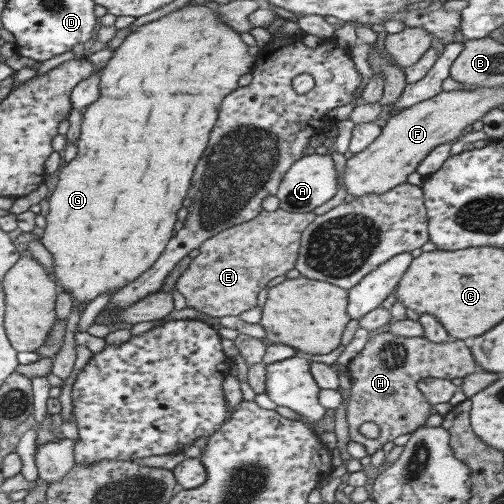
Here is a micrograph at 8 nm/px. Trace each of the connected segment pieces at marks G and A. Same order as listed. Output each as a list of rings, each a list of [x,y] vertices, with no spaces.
[[[204,4],[184,5],[184,7],[172,11],[157,20],[148,21],[138,27],[135,31],[126,36],[113,52],[108,64],[101,71],[99,98],[83,110],[83,122],[80,129],[80,139],[77,146],[76,158],[59,168],[55,174],[55,181],[48,194],[50,212],[46,216],[46,227],[44,227],[40,239],[42,244],[50,251],[53,258],[53,267],[48,270],[53,280],[58,284],[58,289],[66,291],[74,304],[79,303],[83,309],[88,302],[94,300],[96,296],[110,291],[120,290],[124,285],[136,280],[138,276],[146,272],[158,260],[162,251],[166,248],[168,241],[172,238],[172,232],[176,226],[178,211],[187,205],[187,194],[192,182],[198,160],[202,158],[210,132],[216,126],[216,106],[221,106],[224,98],[239,88],[238,81],[242,76],[252,72],[255,63],[255,56],[250,55],[248,44],[242,41],[240,33],[216,11],[214,8]]]
[[[315,153],[312,156],[304,155],[292,164],[285,172],[276,195],[280,201],[280,209],[287,212],[308,213],[328,202],[337,190],[338,175],[332,156],[330,154],[320,156]]]

